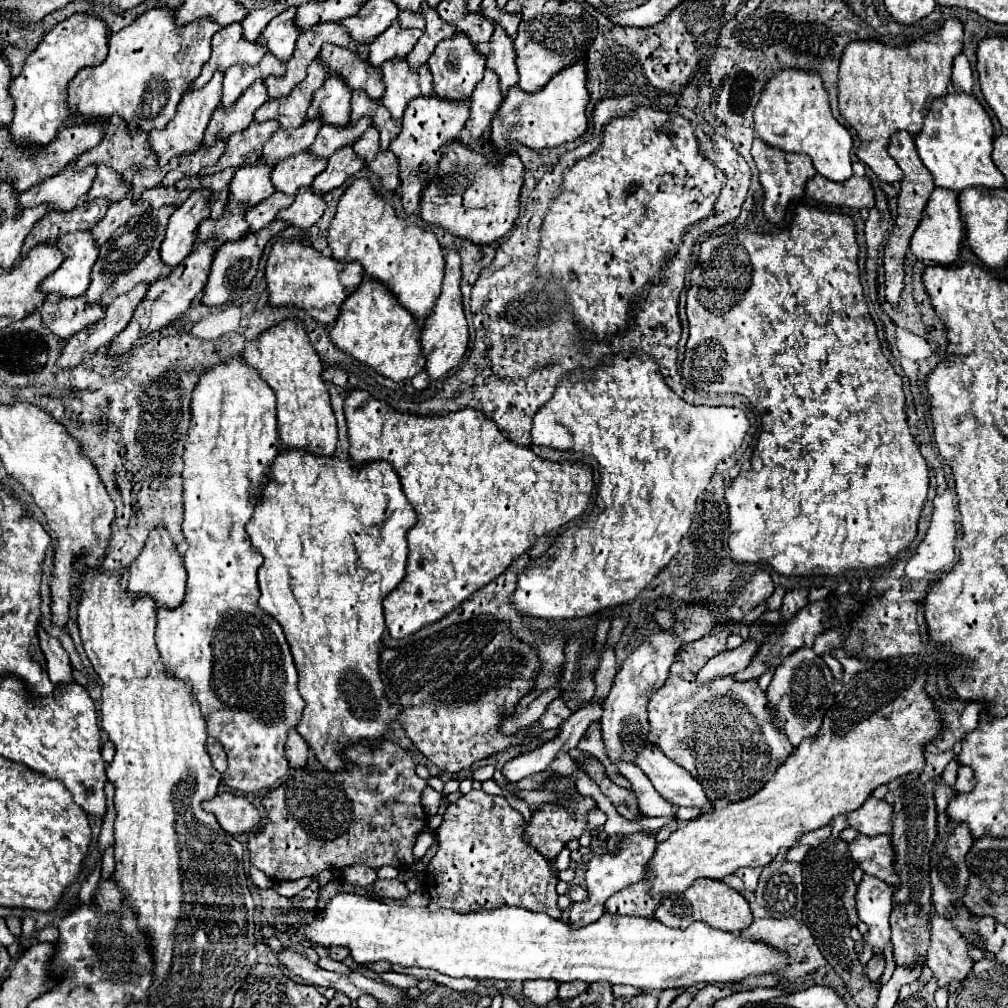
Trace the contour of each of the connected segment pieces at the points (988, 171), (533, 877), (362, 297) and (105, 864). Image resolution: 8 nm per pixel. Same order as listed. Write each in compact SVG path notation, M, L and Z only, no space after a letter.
M952 92L932 102L924 118L924 126L914 136L914 142L924 166L934 176L934 184L940 188L960 192L968 186L988 186L988 188L1004 186L1004 176L998 172L998 168L990 158L992 138L994 128L982 104L972 94Z
M470 790L468 794L464 794L458 802L450 804L444 812L444 822L442 826L436 830L436 838L438 838L438 852L436 856L430 860L428 868L426 868L426 892L430 896L430 912L434 910L454 910L454 912L474 912L474 910L492 910L492 908L498 908L498 906L522 906L524 910L532 910L532 912L544 912L544 914L550 914L550 918L564 918L562 910L558 910L556 906L556 900L558 900L558 892L556 892L556 882L558 878L550 872L550 864L546 858L542 858L542 854L538 854L538 850L534 850L526 838L522 838L524 834L524 818L518 810L514 810L506 798L502 796L490 796L486 794L484 790Z
M366 278L358 290L346 298L336 324L330 330L336 348L352 354L356 360L372 366L376 372L396 382L412 378L424 368L426 358L422 356L420 334L420 324L414 322L414 318L402 310L394 294L390 294L390 290L386 290L386 286L374 278Z
M108 847L103 854L101 866L101 880L108 880L115 870L114 847Z

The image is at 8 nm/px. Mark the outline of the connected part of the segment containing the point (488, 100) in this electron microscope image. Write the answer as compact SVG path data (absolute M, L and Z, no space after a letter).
M486 70L482 82L478 82L476 90L472 92L472 108L470 118L466 122L466 128L472 132L474 140L490 132L490 122L500 104L502 94L498 90L498 76L494 74L494 70Z

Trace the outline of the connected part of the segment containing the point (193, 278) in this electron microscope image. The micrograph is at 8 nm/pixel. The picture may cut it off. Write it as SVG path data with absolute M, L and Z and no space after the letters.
M206 240L206 242L198 242L196 248L192 250L192 254L180 262L178 268L174 268L166 278L160 278L158 282L152 282L148 288L146 298L140 302L138 310L134 312L134 318L130 320L130 324L110 342L110 352L112 354L122 354L128 352L134 342L140 340L140 336L146 336L162 326L168 326L170 322L174 322L176 318L180 318L192 304L192 300L198 296L198 292L206 286L208 274L210 274L210 266L216 254L216 242L214 240Z

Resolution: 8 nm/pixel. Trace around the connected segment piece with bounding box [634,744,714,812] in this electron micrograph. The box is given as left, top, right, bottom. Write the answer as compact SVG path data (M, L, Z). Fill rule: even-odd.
M646 746L646 750L638 750L638 758L634 764L648 776L656 792L676 806L700 806L706 812L714 808L708 796L702 792L698 780L694 780L682 766L668 760L660 748Z

